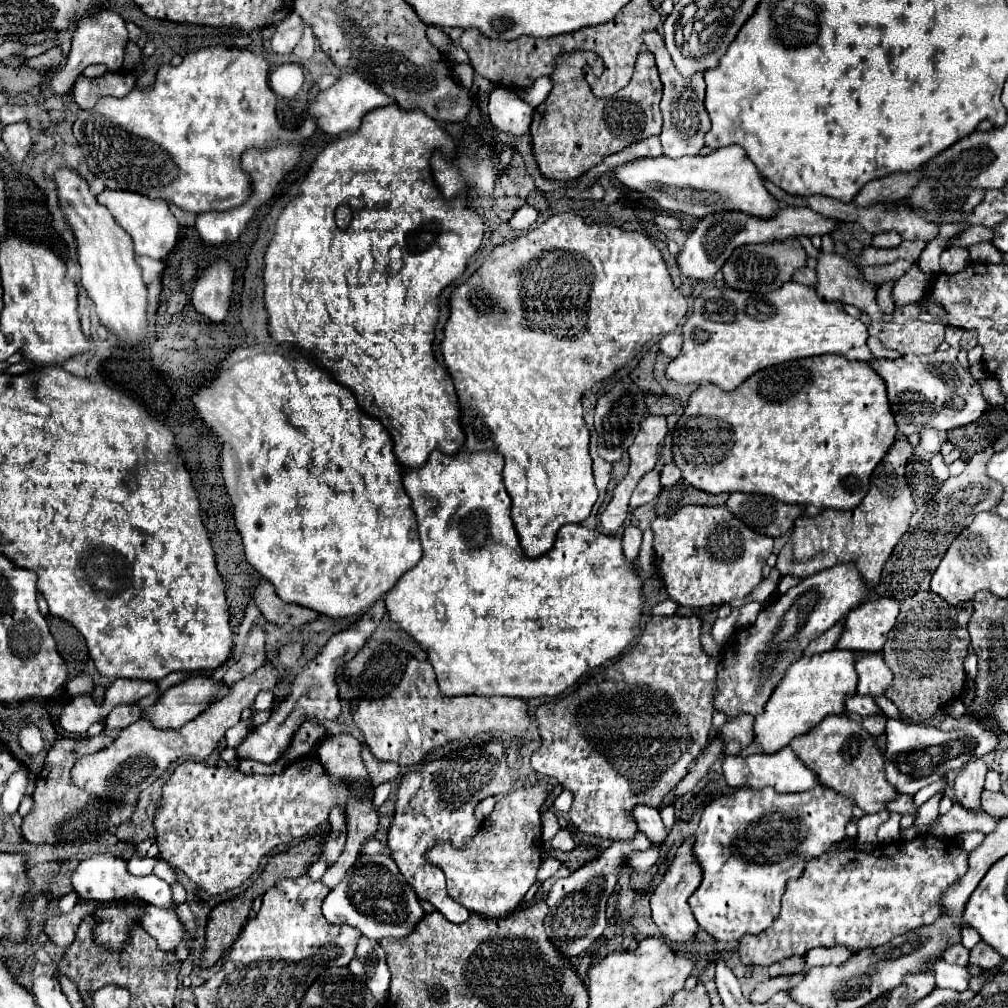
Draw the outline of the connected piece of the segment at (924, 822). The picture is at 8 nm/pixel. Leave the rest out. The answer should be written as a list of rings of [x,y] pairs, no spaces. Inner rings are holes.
[[[937,793],[933,795],[929,801],[925,801],[919,811],[917,811],[917,819],[915,819],[915,825],[919,827],[919,833],[927,831],[927,825],[939,815],[939,801],[941,801],[943,793]]]

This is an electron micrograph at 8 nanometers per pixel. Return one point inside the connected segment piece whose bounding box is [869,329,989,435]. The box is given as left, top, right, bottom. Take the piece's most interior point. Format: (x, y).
(934, 391)

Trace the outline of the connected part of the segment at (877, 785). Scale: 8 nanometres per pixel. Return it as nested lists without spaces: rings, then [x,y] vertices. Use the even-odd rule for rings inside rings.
[[[847,713],[827,715],[809,733],[795,737],[791,741],[791,749],[809,769],[817,773],[825,787],[845,793],[845,797],[851,797],[867,815],[887,809],[887,803],[899,795],[895,789],[891,789],[883,773],[883,751],[877,745],[877,737],[867,733],[857,721],[849,719]]]

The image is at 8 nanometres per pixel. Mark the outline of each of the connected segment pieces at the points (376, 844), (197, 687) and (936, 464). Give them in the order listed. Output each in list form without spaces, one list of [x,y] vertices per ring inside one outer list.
[[[369,839],[369,841],[363,845],[361,853],[385,853],[385,855],[389,855],[389,847],[387,847],[385,843],[377,841],[377,839]]]
[[[191,677],[169,687],[153,705],[143,709],[143,719],[157,729],[179,729],[207,709],[219,687],[221,683],[215,683],[209,677]]]
[[[935,453],[933,459],[931,459],[929,463],[931,465],[933,476],[937,480],[943,483],[949,478],[949,468],[945,463],[943,463],[943,455],[941,455],[941,453]]]

